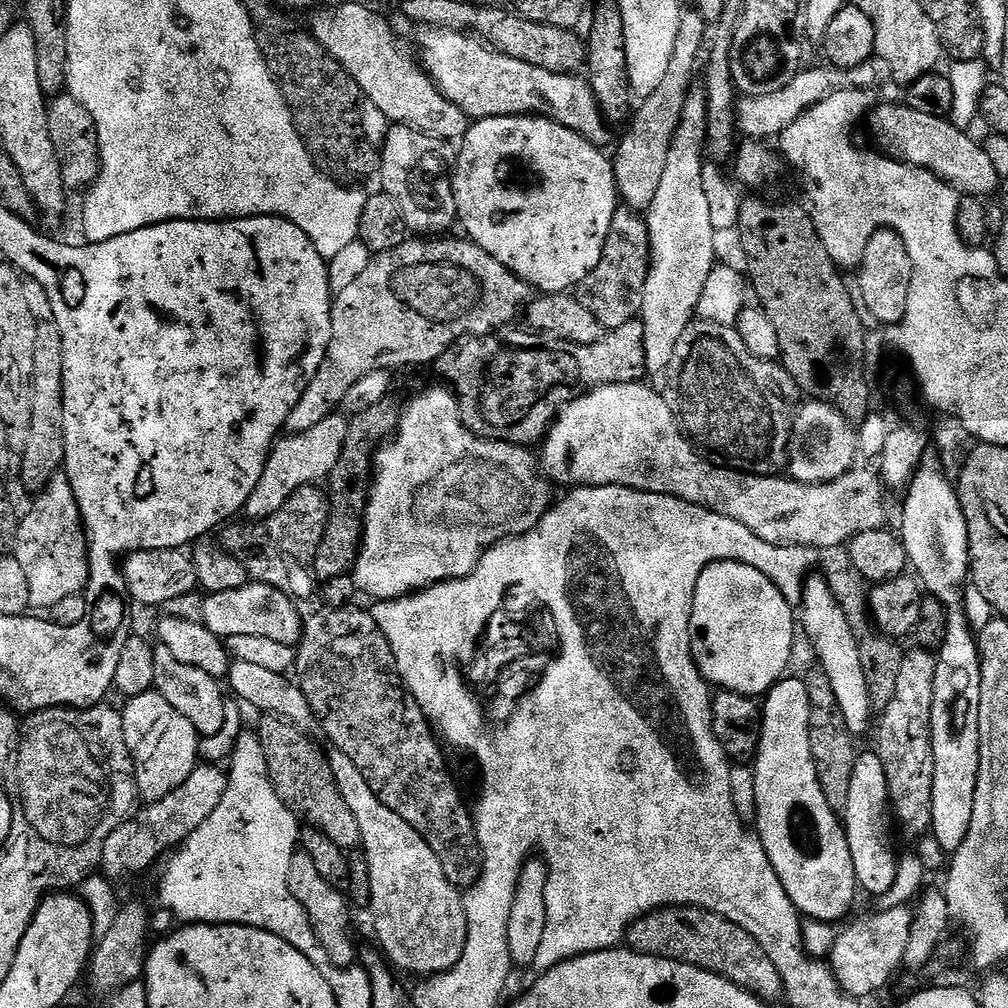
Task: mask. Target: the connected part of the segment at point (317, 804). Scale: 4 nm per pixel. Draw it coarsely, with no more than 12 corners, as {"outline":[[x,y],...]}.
{"outline":[[279,718],[258,725],[278,798],[334,846],[358,824],[309,733]]}

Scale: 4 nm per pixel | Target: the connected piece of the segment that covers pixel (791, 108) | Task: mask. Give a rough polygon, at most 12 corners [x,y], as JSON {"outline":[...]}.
{"outline":[[881,69],[797,71],[782,90],[741,95],[737,133],[752,142],[780,137],[830,94],[872,90]]}

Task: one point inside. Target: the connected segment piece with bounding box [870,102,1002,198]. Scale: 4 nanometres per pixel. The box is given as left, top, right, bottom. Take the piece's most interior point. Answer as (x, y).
(931, 143)

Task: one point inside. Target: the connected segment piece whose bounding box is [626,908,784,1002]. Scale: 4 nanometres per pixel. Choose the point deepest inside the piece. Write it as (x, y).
(693, 936)

